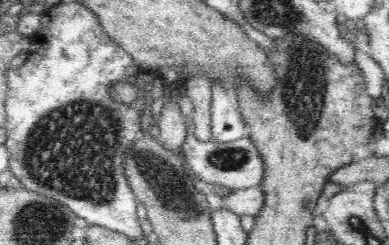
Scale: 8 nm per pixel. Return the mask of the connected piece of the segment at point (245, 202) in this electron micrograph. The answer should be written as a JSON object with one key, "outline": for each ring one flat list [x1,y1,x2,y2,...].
{"outline":[[262,185,247,189,238,189,225,197,221,197,220,208,226,208,234,212,236,216,258,216,260,209,264,207,265,193]]}

